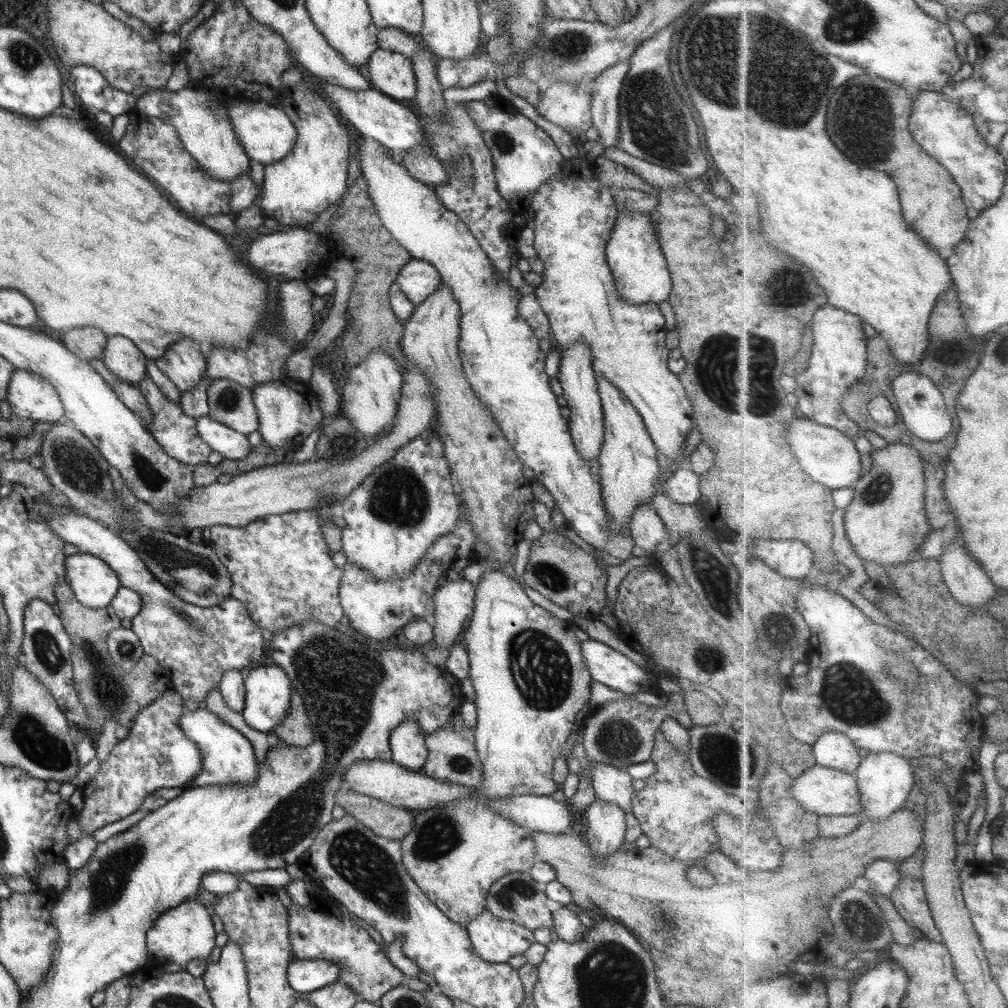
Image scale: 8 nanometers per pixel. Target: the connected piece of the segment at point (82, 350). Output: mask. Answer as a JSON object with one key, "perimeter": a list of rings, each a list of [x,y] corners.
{"perimeter":[[[80,328],[70,329],[60,340],[70,352],[88,361],[101,358],[108,337],[100,328]]]}

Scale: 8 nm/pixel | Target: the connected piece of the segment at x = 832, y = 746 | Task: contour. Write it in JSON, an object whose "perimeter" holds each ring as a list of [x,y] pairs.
{"perimeter":[[[830,732],[815,745],[815,754],[822,766],[857,773],[864,757],[855,741],[844,732]]]}

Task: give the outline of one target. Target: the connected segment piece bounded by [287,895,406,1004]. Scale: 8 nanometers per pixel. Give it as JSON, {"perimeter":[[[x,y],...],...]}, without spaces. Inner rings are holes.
{"perimeter":[[[314,895],[310,904],[288,908],[288,936],[296,959],[334,961],[342,981],[356,991],[360,1001],[377,1003],[392,988],[400,985],[405,974],[386,957],[382,946],[370,934],[340,911],[339,904],[326,896]]]}

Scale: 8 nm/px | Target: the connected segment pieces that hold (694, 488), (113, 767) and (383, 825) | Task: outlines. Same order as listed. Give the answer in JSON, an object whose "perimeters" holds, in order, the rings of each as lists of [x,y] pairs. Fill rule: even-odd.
{"perimeters":[[[[677,469],[666,479],[666,494],[678,504],[692,504],[701,498],[699,475],[691,469]]],[[[171,688],[166,690],[155,702],[138,712],[129,728],[126,739],[117,743],[107,760],[101,761],[100,770],[87,785],[81,788],[84,808],[76,818],[68,822],[68,844],[76,841],[82,833],[93,833],[98,828],[104,828],[112,822],[118,822],[127,816],[140,811],[146,796],[160,788],[189,787],[191,780],[200,774],[203,758],[198,746],[189,740],[180,728],[180,716],[183,714],[184,699]]],[[[348,789],[336,792],[336,805],[346,810],[372,832],[390,840],[401,841],[414,827],[414,818],[410,811],[396,808]]]]}

